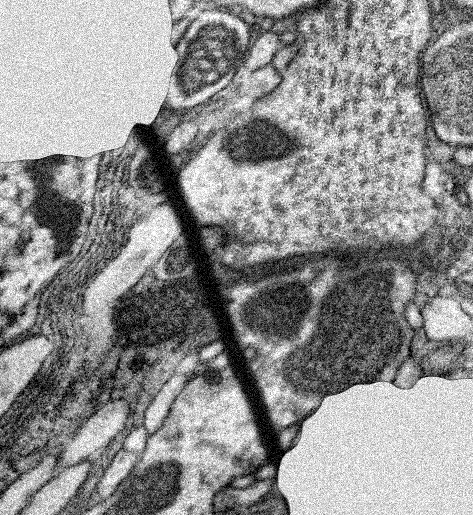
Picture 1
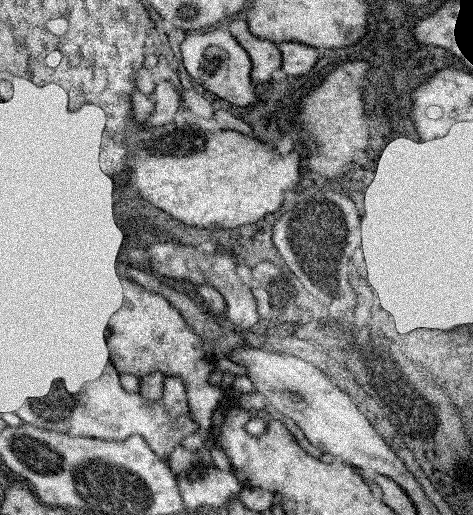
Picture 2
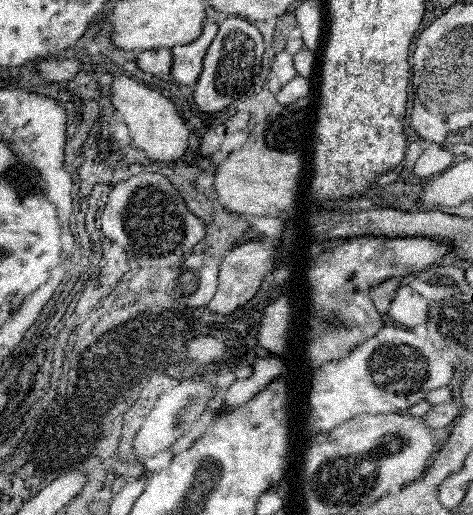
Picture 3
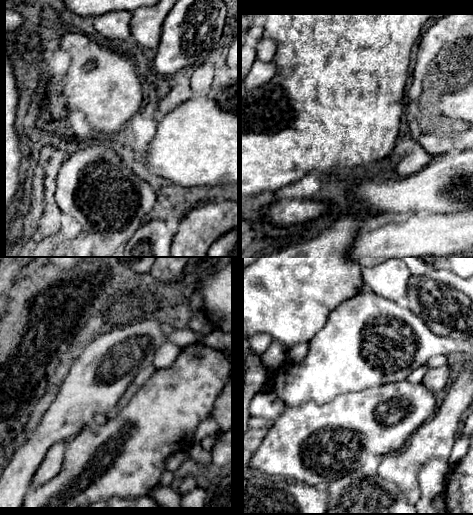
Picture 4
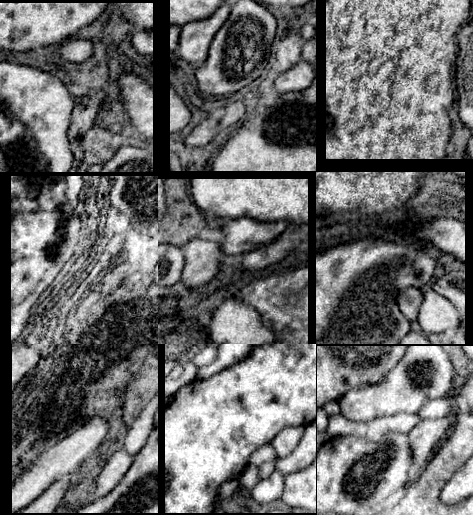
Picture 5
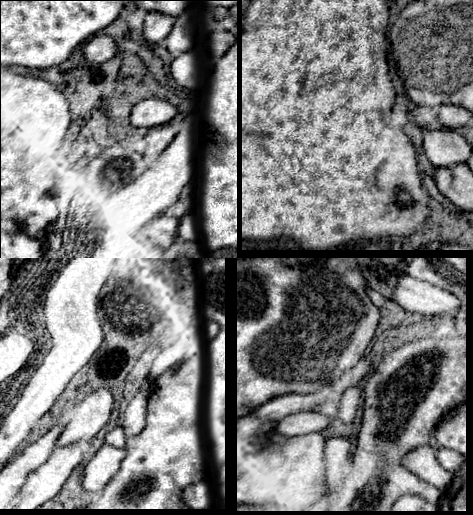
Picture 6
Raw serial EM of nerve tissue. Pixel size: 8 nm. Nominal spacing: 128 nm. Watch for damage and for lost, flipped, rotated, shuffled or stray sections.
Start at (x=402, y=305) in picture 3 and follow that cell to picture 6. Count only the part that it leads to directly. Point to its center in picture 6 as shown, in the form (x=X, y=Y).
(x=414, y=296)

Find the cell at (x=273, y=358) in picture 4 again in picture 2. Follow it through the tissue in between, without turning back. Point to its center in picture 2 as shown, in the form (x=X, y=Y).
(x=151, y=388)

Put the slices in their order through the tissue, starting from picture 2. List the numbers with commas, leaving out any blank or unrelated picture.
2, 4, 3, 5, 1, 6

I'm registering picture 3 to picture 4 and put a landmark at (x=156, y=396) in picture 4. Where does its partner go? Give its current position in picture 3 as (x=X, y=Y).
(x=238, y=439)

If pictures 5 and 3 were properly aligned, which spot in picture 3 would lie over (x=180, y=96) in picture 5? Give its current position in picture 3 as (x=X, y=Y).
(x=176, y=116)

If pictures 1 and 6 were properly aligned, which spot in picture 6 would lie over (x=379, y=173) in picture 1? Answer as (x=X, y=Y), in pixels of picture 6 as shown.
(x=344, y=146)

